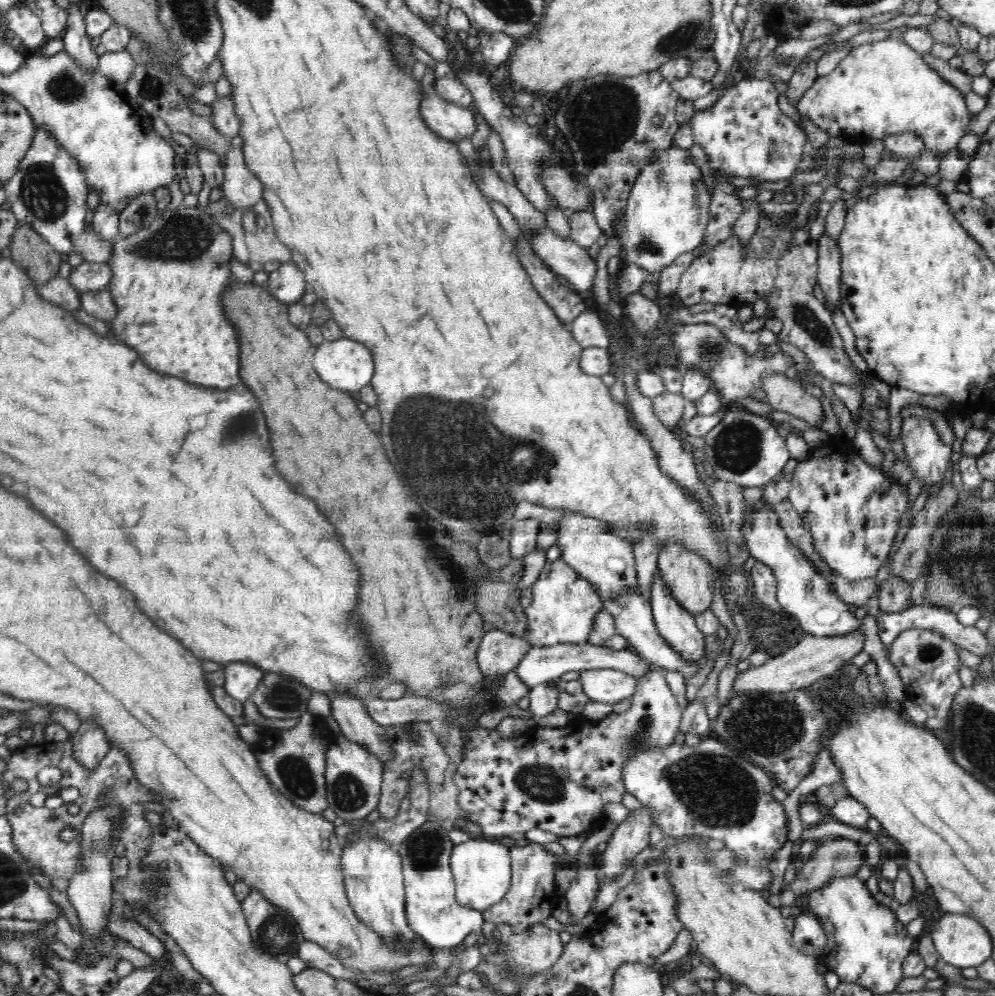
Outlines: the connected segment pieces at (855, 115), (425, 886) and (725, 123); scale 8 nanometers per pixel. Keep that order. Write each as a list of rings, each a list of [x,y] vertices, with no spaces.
[[[900,35],[889,36],[888,40],[880,40],[880,42],[872,42],[872,44],[864,44],[864,46],[856,46],[852,48],[852,52],[841,60],[839,65],[834,71],[831,71],[828,76],[820,76],[814,85],[804,92],[804,96],[796,103],[798,112],[801,116],[808,116],[818,128],[822,128],[828,132],[830,137],[840,137],[844,140],[853,141],[856,143],[864,144],[868,143],[870,139],[876,140],[876,138],[885,139],[892,134],[902,134],[902,132],[911,132],[916,136],[919,136],[923,140],[924,148],[926,150],[932,150],[936,152],[937,158],[942,158],[947,153],[953,152],[958,146],[958,140],[962,138],[968,132],[968,126],[970,126],[970,120],[972,120],[974,114],[968,111],[966,106],[965,96],[952,86],[950,82],[947,82],[937,71],[934,71],[928,63],[921,58],[921,53],[914,50],[909,43],[905,42]]]
[[[430,819],[396,847],[401,855],[407,925],[420,940],[436,949],[457,947],[468,934],[479,932],[484,924],[482,911],[462,907],[457,902],[450,856],[454,843],[440,822]]]
[[[745,78],[735,86],[729,86],[723,95],[705,110],[695,110],[689,120],[693,132],[693,140],[704,149],[708,164],[712,170],[724,171],[731,176],[753,178],[756,181],[776,182],[790,179],[795,175],[800,164],[803,148],[807,142],[806,133],[793,119],[784,116],[778,108],[778,92],[770,84],[770,80]]]

